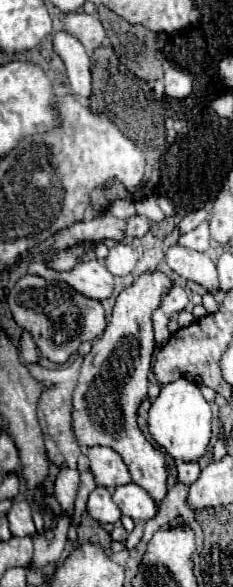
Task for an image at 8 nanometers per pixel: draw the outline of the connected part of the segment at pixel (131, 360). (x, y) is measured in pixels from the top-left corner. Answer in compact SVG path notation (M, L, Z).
M160 271L144 273L136 283L126 287L114 305L112 319L106 325L106 331L96 339L92 351L84 357L78 387L74 393L72 407L72 427L76 441L82 449L104 445L120 453L124 459L132 481L146 489L156 503L166 495L166 463L164 451L154 447L140 433L136 425L136 411L146 399L150 361L154 351L154 333L152 333L152 311L160 305L162 297L172 287L172 279Z

